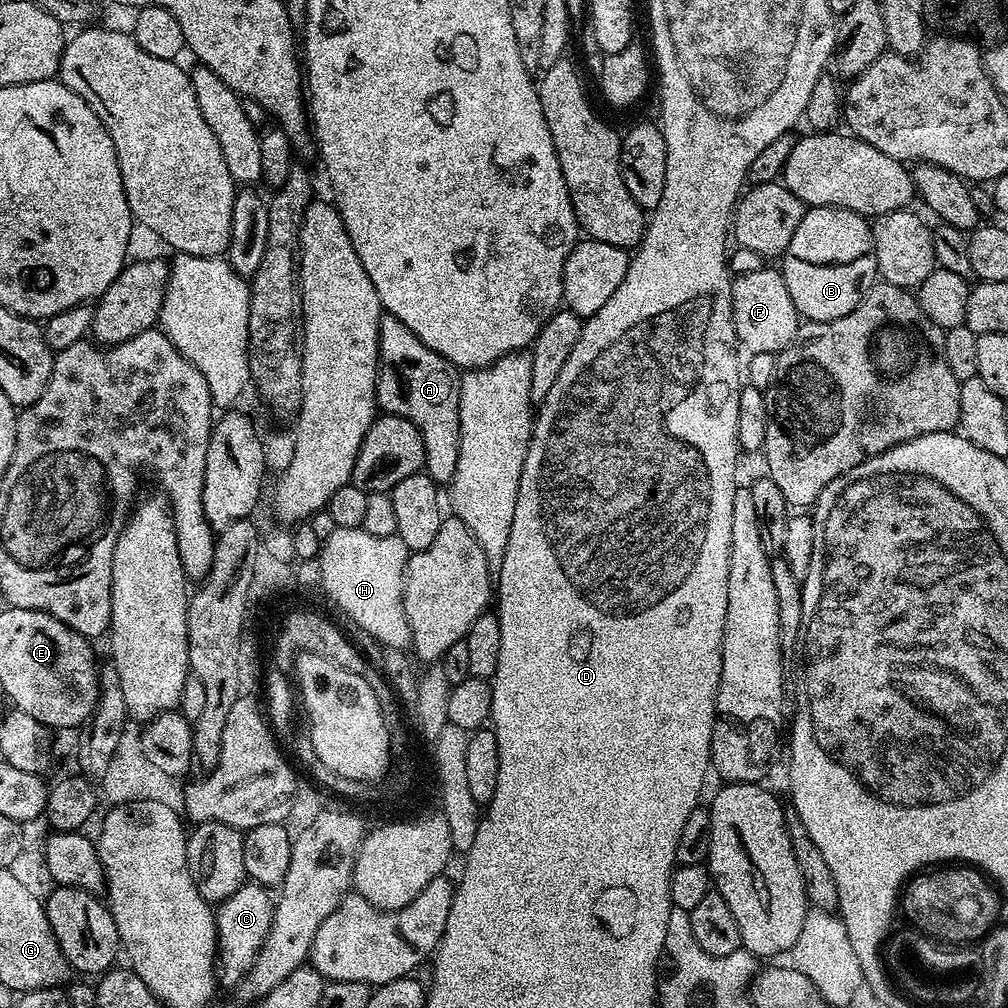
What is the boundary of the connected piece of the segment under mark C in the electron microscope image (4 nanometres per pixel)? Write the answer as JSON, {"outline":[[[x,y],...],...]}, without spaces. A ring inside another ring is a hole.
{"outline":[[[245,882],[230,898],[219,901],[216,913],[216,939],[218,941],[218,980],[228,990],[236,985],[250,970],[258,950],[266,942],[272,929],[274,896],[269,889]]]}

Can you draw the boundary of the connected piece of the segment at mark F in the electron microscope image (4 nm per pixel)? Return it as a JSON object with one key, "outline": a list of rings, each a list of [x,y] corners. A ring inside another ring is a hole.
{"outline":[[[771,266],[754,270],[754,274],[742,274],[732,281],[732,321],[736,339],[748,347],[749,353],[784,351],[800,329],[802,317],[786,290],[783,271],[776,272]]]}

